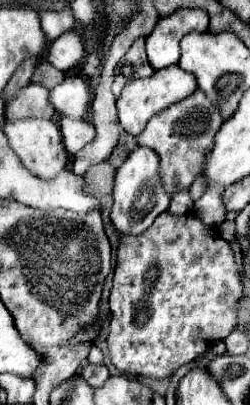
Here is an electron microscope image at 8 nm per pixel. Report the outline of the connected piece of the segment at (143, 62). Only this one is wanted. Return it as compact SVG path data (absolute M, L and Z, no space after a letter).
M139 37L133 47L125 53L125 57L119 61L117 71L115 71L115 81L113 81L113 95L119 97L123 85L131 79L137 77L149 77L153 75L151 65L147 63L147 55L145 55L145 39Z

